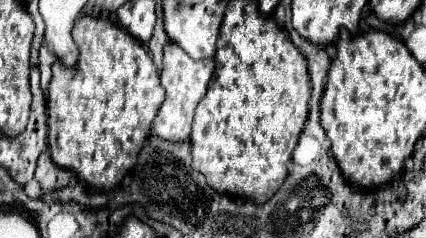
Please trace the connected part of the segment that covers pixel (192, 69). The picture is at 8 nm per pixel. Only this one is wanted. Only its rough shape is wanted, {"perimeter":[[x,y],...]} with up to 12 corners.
{"perimeter":[[167,43],[153,135],[185,141],[215,61]]}

